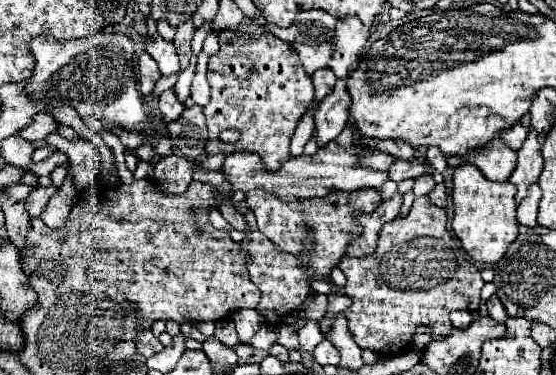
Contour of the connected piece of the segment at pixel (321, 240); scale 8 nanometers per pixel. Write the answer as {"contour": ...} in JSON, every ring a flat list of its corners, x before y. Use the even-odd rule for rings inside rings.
{"contour":[[362,188,356,192,330,192,324,198,310,198,300,204,298,202,284,204,276,196,266,194,262,190,252,190,246,194,246,206,256,214,258,230,284,252,300,254,306,228,312,226,312,230,316,232,316,248,310,252,308,268,320,280,330,280,328,278,330,270,334,266,338,266,338,262,344,256,344,250,352,242,352,238,356,238,362,232,362,228,356,226,354,222,340,222,340,218,350,218,354,210,372,212,380,202,382,200,380,200,376,188]]}

